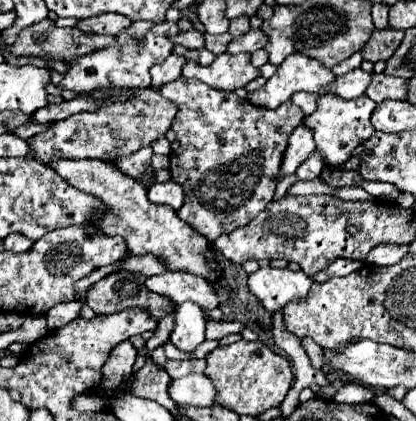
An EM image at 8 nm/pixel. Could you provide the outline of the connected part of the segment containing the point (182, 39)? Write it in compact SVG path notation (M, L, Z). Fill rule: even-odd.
M187 30L187 32L179 32L177 36L171 38L173 44L181 44L185 48L191 48L191 50L201 50L205 48L205 38L203 38L203 32L199 30Z

